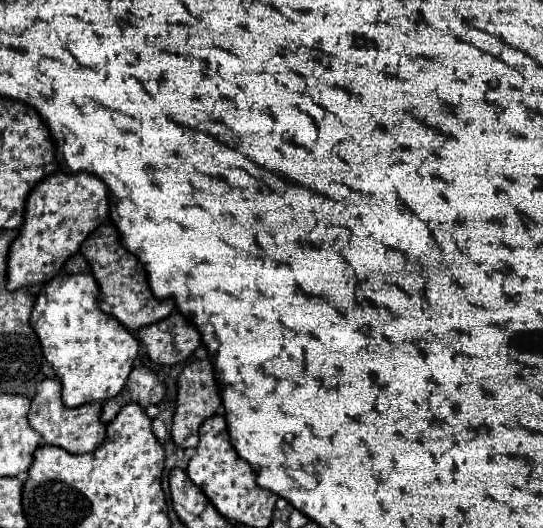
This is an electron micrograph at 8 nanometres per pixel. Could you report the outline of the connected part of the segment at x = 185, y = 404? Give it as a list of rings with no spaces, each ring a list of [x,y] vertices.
[[[192,360],[184,366],[184,370],[178,376],[178,396],[176,396],[176,410],[172,418],[172,440],[180,448],[196,448],[198,444],[198,428],[202,422],[214,414],[218,414],[222,408],[220,402],[220,390],[214,378],[214,370],[210,360]]]

